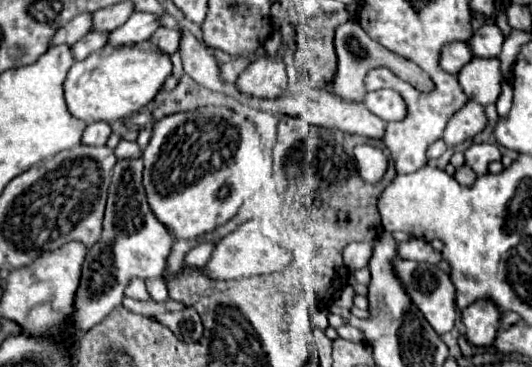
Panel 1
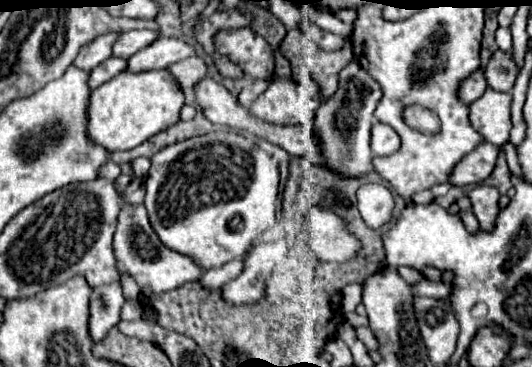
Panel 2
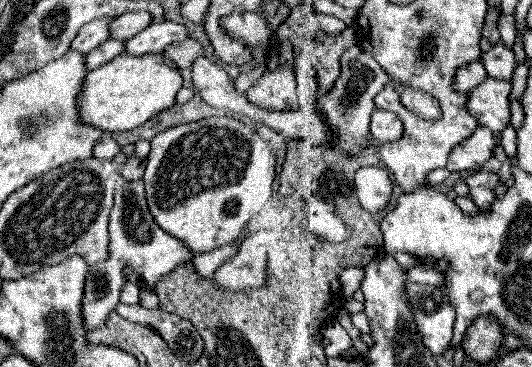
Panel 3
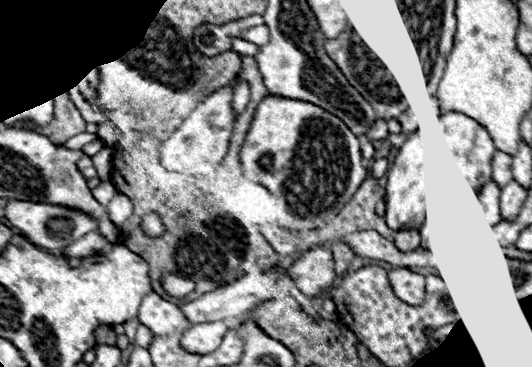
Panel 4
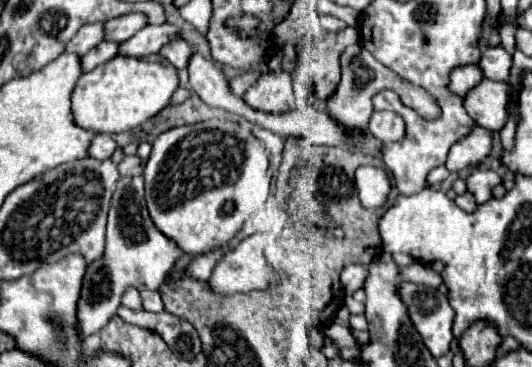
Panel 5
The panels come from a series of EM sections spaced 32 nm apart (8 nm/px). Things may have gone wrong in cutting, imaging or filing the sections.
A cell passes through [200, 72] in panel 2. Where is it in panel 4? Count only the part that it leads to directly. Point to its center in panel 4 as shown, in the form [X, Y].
[407, 239]

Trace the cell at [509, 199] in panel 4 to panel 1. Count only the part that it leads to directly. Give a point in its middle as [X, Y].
[107, 19]

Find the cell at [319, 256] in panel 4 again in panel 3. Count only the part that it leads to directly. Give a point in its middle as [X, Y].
[275, 92]

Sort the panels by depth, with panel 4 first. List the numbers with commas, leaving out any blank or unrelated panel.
4, 1, 5, 3, 2

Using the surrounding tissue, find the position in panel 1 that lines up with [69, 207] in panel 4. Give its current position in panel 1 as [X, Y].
[398, 289]

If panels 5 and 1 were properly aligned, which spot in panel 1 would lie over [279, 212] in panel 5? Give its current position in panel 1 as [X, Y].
[279, 194]

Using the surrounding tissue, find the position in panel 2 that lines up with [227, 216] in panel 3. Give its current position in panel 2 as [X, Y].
[228, 233]

